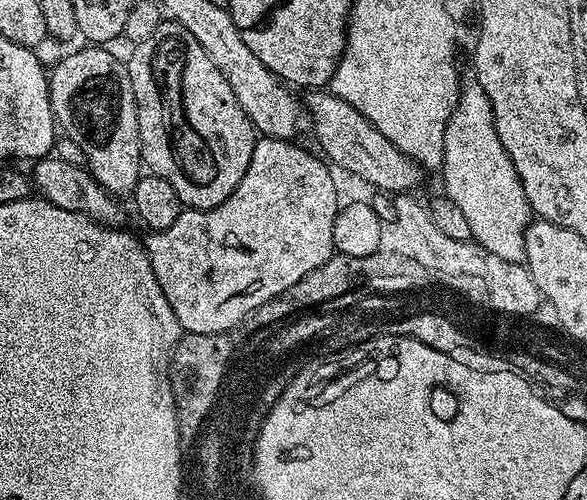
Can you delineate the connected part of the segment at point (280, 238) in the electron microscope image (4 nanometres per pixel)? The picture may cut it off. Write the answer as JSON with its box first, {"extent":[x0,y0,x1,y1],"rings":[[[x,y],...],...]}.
{"extent":[145,138,341,334],"rings":[[[256,138],[253,157],[249,161],[249,169],[245,169],[245,177],[241,177],[237,189],[233,189],[233,193],[229,193],[229,197],[225,197],[225,201],[221,201],[221,205],[208,211],[184,209],[177,217],[177,221],[173,221],[173,225],[169,225],[169,229],[152,231],[146,236],[148,238],[145,239],[147,256],[151,262],[153,273],[157,277],[157,285],[161,285],[161,293],[165,293],[165,301],[169,301],[169,309],[173,309],[179,326],[184,332],[220,334],[222,331],[234,329],[265,301],[277,297],[283,290],[297,285],[297,281],[301,281],[301,277],[313,273],[313,269],[325,265],[325,261],[329,261],[329,257],[336,254],[333,225],[341,206],[337,201],[336,190],[333,189],[330,177],[331,167],[318,154],[310,155],[305,148],[298,147],[297,144],[298,142],[289,139]]]}

